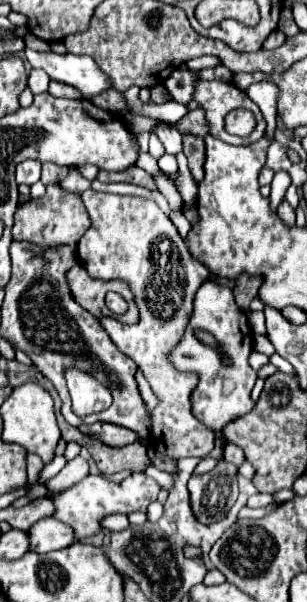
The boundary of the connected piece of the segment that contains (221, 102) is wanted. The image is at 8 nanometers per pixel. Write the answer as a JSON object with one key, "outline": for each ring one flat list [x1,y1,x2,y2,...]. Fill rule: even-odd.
{"outline":[[200,80,194,100,200,104,200,108,206,110,206,118,210,122,210,134,214,138,220,138,228,144,252,144,256,140,260,140,266,132,266,120,260,112,260,108,246,96,246,92,238,90,232,82,208,82,208,80],[236,108,246,108,254,114,256,118,256,128,250,136,240,138,240,136,232,136,224,130,224,118,228,112,236,110]]}

